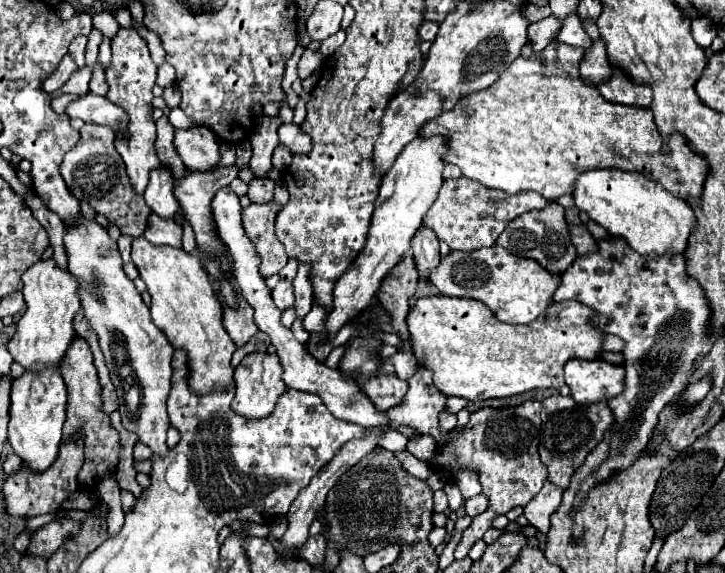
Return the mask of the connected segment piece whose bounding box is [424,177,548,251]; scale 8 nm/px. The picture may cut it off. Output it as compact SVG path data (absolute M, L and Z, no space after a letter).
M448 179L442 183L438 199L432 203L424 217L424 227L432 227L438 241L444 241L452 251L474 251L480 247L492 247L504 227L518 215L530 209L542 209L548 201L534 191L508 195L506 191L496 191L484 187L472 179Z

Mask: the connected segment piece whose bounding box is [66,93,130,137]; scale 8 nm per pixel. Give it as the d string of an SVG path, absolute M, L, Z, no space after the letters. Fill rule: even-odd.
M88 93L82 99L76 99L74 103L70 103L66 113L68 117L80 117L86 123L112 127L116 135L128 137L128 123L130 123L128 115L102 95Z

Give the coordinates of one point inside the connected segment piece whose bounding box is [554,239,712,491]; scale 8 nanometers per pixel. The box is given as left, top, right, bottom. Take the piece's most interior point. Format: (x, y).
(649, 301)

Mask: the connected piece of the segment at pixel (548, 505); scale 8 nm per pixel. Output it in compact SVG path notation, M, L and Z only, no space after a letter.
M546 481L546 485L534 497L534 501L530 501L524 507L524 517L540 533L546 533L550 529L550 515L558 509L560 503L562 503L562 489L556 489L556 487L552 487L552 483Z

